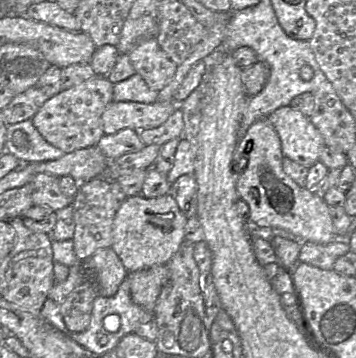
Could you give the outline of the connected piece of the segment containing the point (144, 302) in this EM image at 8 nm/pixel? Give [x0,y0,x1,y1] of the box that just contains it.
[127,265,169,312]

